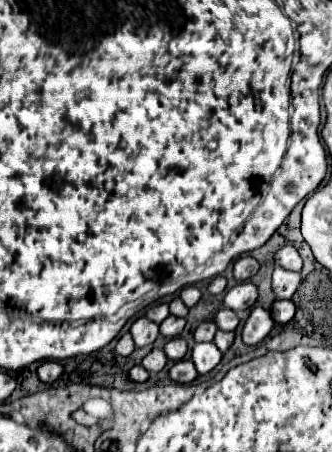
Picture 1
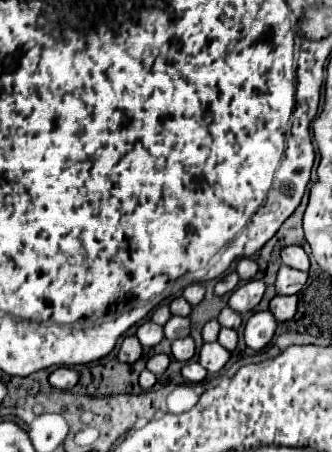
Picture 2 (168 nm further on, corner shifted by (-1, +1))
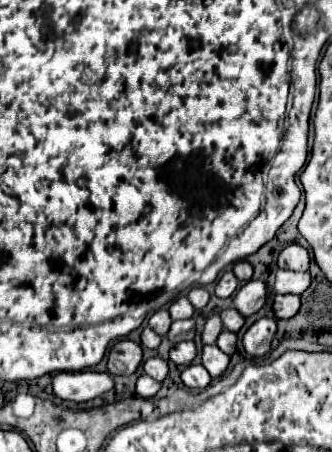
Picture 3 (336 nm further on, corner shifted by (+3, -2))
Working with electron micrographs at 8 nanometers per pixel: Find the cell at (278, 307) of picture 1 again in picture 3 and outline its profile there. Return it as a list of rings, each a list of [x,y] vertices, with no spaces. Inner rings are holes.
[[[287,293],[287,295],[275,295],[275,303],[273,303],[273,311],[277,319],[291,319],[301,307],[301,299],[299,295]]]

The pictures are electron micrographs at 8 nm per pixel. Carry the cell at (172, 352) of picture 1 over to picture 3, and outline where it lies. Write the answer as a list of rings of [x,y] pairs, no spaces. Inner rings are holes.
[[[183,341],[183,343],[177,343],[171,347],[171,361],[177,363],[177,365],[189,365],[195,355],[197,355],[197,347],[193,341]]]

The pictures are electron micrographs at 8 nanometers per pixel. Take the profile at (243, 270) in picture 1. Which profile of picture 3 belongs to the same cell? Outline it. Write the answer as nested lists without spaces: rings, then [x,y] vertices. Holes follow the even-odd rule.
[[[239,261],[239,263],[235,263],[233,273],[237,275],[239,281],[249,281],[251,275],[253,275],[253,267],[251,267],[247,261]]]

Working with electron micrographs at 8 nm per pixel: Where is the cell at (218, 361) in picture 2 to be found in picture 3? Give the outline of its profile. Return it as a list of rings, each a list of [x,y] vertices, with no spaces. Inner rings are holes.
[[[205,345],[203,347],[203,365],[211,377],[219,377],[221,373],[225,373],[225,369],[229,365],[229,357],[217,345]]]

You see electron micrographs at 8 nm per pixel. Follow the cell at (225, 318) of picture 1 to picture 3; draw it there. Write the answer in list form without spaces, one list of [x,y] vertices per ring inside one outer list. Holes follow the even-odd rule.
[[[225,309],[225,311],[221,311],[221,321],[223,321],[223,325],[225,325],[225,329],[229,329],[229,331],[233,331],[233,333],[237,333],[241,327],[243,327],[243,323],[245,323],[245,317],[237,311],[237,309]]]

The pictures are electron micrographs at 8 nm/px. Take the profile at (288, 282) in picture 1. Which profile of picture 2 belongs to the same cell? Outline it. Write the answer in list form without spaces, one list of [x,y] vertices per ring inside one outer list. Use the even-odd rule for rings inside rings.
[[[281,266],[277,272],[275,288],[277,288],[277,294],[297,294],[305,282],[307,282],[307,272]]]

